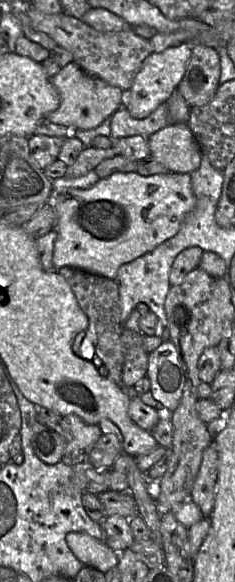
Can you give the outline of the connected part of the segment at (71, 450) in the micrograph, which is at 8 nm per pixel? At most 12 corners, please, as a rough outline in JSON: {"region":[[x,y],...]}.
{"region":[[74,414],[62,416],[66,439],[62,462],[86,461],[103,434]]}

